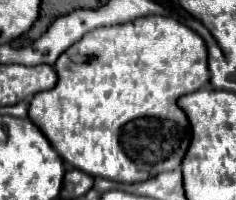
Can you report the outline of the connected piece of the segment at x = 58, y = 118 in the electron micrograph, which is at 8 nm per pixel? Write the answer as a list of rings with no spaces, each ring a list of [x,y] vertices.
[[[144,16],[144,18],[136,18],[132,22],[126,22],[126,24],[98,28],[98,30],[92,30],[90,34],[86,34],[86,38],[82,38],[82,42],[76,42],[74,46],[70,46],[70,50],[66,50],[66,54],[62,54],[58,58],[54,68],[58,72],[58,84],[52,90],[40,92],[32,98],[28,118],[46,134],[46,138],[50,140],[50,144],[62,156],[62,160],[66,164],[70,164],[72,168],[78,168],[90,176],[100,176],[100,178],[108,178],[114,182],[144,182],[162,172],[172,172],[172,170],[182,168],[182,160],[190,146],[192,128],[190,128],[188,116],[178,106],[178,98],[184,94],[196,92],[200,88],[206,88],[210,84],[208,50],[206,50],[204,40],[198,34],[194,34],[194,30],[190,30],[188,26],[184,26],[182,22],[178,22],[176,18],[170,18],[170,16]]]

